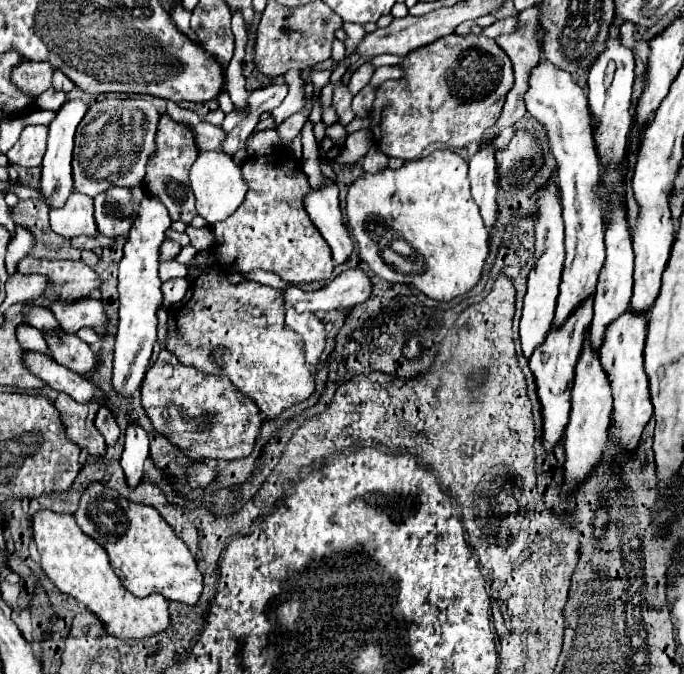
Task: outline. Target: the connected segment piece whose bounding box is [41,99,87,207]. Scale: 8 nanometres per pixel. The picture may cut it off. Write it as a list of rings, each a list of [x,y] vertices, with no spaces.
[[[67,99],[61,109],[57,111],[55,119],[49,123],[49,141],[47,141],[47,153],[43,157],[41,165],[41,193],[45,199],[49,199],[51,207],[65,205],[67,197],[73,191],[73,177],[71,177],[71,157],[73,157],[73,137],[79,121],[87,113],[87,105],[81,99]]]

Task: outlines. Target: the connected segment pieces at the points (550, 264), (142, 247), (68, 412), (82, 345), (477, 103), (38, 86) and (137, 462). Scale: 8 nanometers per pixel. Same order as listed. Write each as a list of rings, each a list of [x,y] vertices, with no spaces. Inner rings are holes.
[[[549,179],[549,183],[541,189],[537,199],[537,221],[535,221],[535,267],[529,273],[527,281],[527,295],[523,305],[523,315],[519,323],[519,339],[525,359],[533,355],[533,351],[543,345],[553,317],[555,317],[555,305],[557,305],[557,293],[561,283],[561,271],[563,271],[563,259],[565,259],[565,247],[563,247],[563,221],[561,221],[561,201],[557,195],[557,183],[555,179]]]
[[[145,193],[125,243],[125,255],[119,263],[119,329],[115,339],[115,361],[113,361],[113,387],[123,395],[125,401],[139,391],[145,369],[151,359],[153,345],[157,341],[157,309],[163,303],[161,279],[157,273],[159,245],[165,241],[165,231],[171,227],[169,213],[157,197]]]
[[[59,393],[55,407],[61,413],[61,421],[65,425],[65,435],[69,437],[69,441],[73,441],[79,449],[87,449],[93,457],[105,457],[105,439],[93,425],[99,405],[95,401],[77,403],[69,395]]]
[[[59,329],[61,341],[57,335],[43,335],[43,337],[49,343],[49,349],[59,365],[65,365],[67,369],[71,369],[81,377],[89,377],[95,371],[97,357],[91,351],[91,347],[85,341],[81,341],[77,335]]]
[[[455,33],[441,37],[433,45],[409,53],[401,67],[405,69],[405,75],[401,79],[385,81],[377,89],[369,119],[377,149],[381,149],[387,157],[399,157],[405,161],[419,159],[431,143],[443,143],[461,149],[471,141],[481,139],[485,129],[497,121],[505,103],[505,95],[513,87],[513,69],[509,57],[505,57],[503,49],[493,39],[473,33],[467,37],[459,37]]]
[[[23,61],[19,67],[13,69],[13,83],[33,97],[39,97],[43,91],[51,87],[51,75],[53,67],[49,63],[37,63],[37,61]]]
[[[129,425],[127,433],[125,433],[125,451],[121,457],[121,467],[125,473],[125,481],[129,487],[137,487],[139,481],[143,479],[143,465],[149,457],[149,439],[147,433],[137,427],[137,425]]]

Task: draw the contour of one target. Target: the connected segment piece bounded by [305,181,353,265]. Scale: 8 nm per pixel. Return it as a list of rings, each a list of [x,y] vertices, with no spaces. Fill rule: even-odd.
[[[333,181],[329,183],[331,185],[319,191],[309,191],[309,195],[305,197],[305,209],[323,239],[329,243],[335,265],[341,265],[349,259],[353,251],[353,239],[349,237],[349,231],[343,223],[343,213],[337,199],[337,185]]]

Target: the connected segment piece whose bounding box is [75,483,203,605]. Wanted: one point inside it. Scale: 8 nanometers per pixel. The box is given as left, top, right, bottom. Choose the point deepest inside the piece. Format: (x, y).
(147, 556)

